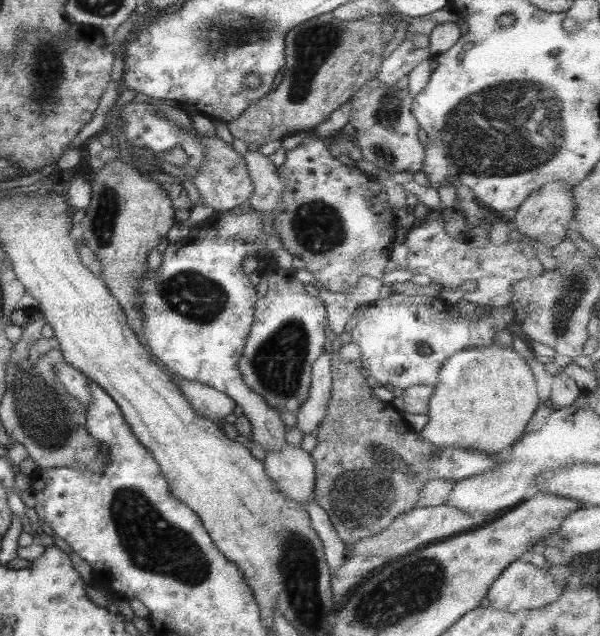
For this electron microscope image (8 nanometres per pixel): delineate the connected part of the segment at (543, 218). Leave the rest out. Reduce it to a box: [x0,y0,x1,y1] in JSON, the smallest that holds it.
[515,181,575,248]

